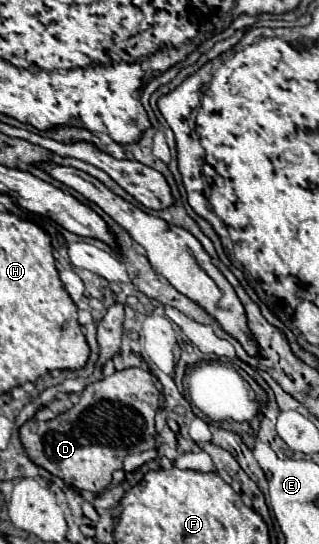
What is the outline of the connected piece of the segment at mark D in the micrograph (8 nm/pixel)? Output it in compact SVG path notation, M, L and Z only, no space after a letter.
M129 367L87 385L79 403L55 419L29 419L19 427L19 439L35 465L75 489L87 489L97 495L109 487L111 475L123 467L125 455L155 447L157 411L159 391L153 383L153 375L145 369Z

